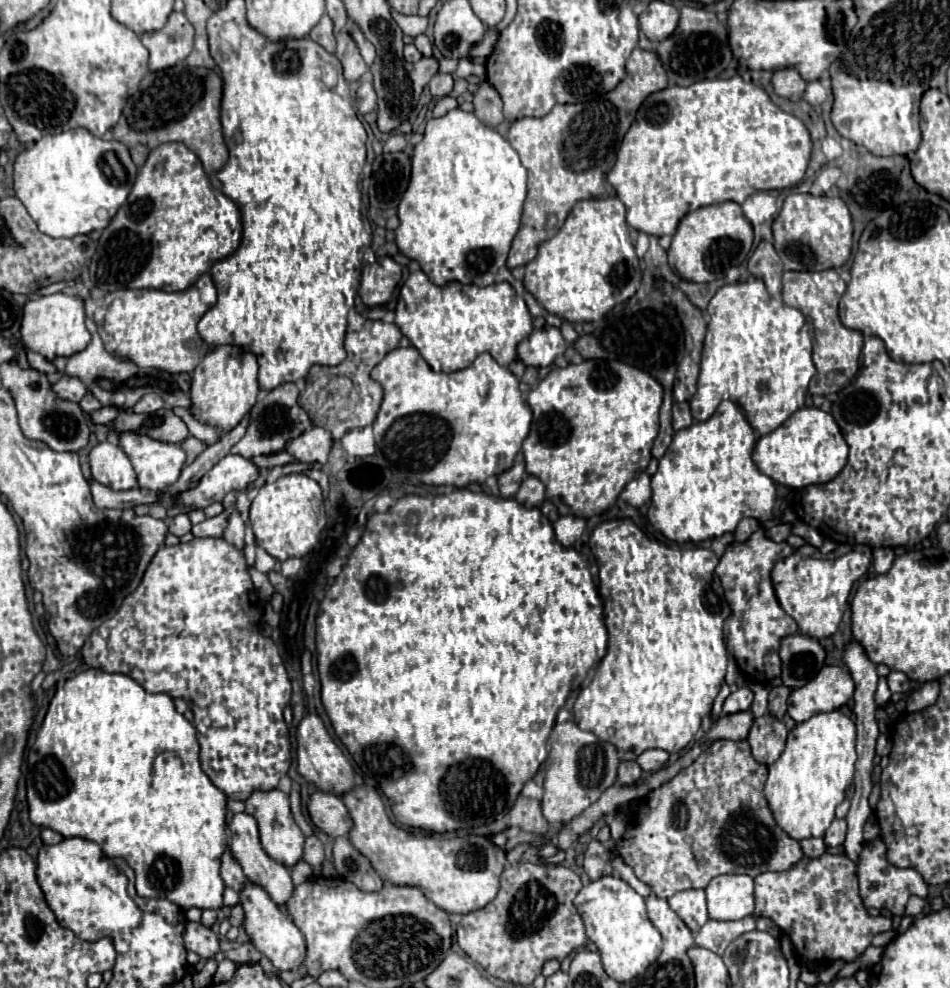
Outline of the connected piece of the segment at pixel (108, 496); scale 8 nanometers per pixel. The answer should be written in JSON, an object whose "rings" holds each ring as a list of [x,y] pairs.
{"rings":[[[90,480],[88,484],[90,484],[92,500],[98,508],[134,508],[134,504],[152,504],[152,502],[158,500],[156,494],[142,492],[140,488],[116,492],[108,486],[102,486],[96,480]]]}

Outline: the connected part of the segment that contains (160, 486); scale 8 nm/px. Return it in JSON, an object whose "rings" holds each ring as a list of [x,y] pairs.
{"rings":[[[124,432],[118,440],[138,474],[140,488],[162,492],[180,478],[180,470],[186,464],[186,452],[180,444],[156,442],[134,432]]]}

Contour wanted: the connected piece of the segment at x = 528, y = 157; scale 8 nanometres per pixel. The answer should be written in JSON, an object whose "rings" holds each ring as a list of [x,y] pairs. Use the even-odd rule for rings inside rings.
{"rings":[[[634,48],[626,62],[626,78],[604,100],[558,104],[542,118],[520,118],[510,126],[508,140],[528,170],[528,196],[522,210],[522,224],[506,260],[510,270],[534,260],[538,246],[562,228],[578,200],[598,198],[604,192],[606,172],[614,166],[616,152],[636,110],[650,92],[666,86],[668,76],[656,52]]]}

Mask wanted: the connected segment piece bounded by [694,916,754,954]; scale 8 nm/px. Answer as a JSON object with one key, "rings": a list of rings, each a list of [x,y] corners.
{"rings":[[[746,916],[742,920],[734,922],[720,922],[720,920],[708,920],[698,932],[696,932],[696,946],[712,950],[716,954],[722,954],[726,946],[738,938],[744,932],[754,930],[754,916]]]}

